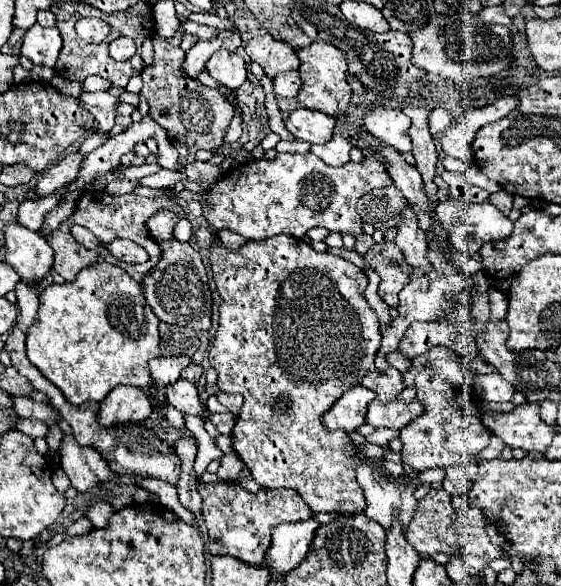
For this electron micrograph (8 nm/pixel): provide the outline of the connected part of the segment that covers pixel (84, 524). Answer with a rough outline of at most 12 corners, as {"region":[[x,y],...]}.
{"region":[[81,518],[67,528],[67,534],[87,534],[93,528],[89,518]]}

